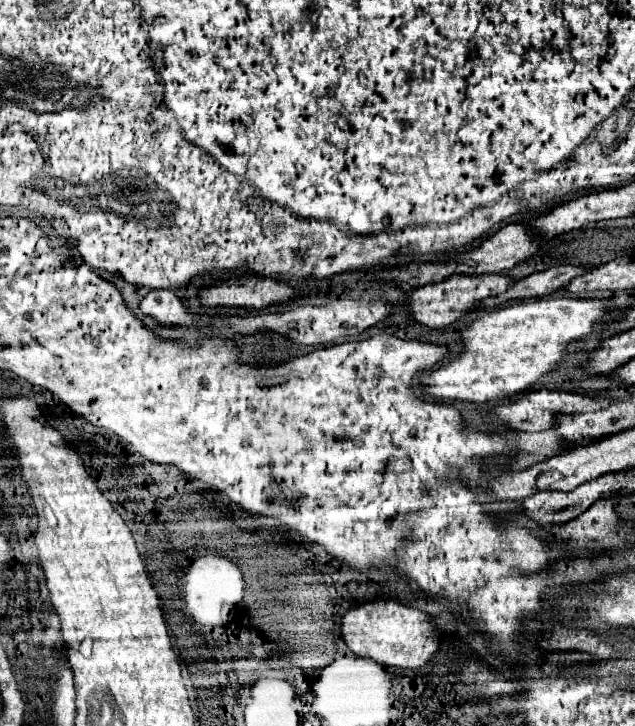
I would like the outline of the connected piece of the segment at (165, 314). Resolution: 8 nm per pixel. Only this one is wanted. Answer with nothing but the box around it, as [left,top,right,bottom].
[140,290,202,324]

